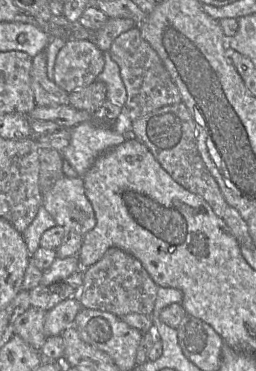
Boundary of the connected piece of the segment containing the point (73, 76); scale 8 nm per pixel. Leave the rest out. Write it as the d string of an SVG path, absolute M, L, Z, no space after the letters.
M67 40L56 57L53 82L71 93L96 81L104 64L103 52L93 42Z

